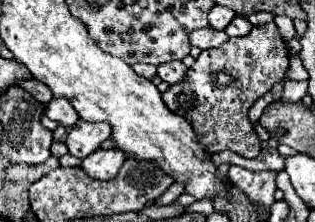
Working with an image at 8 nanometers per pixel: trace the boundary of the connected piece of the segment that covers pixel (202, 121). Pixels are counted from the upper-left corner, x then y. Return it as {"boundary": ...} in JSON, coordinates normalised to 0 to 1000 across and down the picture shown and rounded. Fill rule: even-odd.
{"boundary":[[[870,99],[806,117],[794,153],[730,171],[698,216],[641,225],[616,297],[603,297],[584,351],[546,378],[521,423],[527,477],[610,550],[629,622],[667,685],[737,676],[775,712],[813,712],[825,694],[825,622],[787,541],[800,468],[863,405],[870,378],[902,360],[914,306],[914,207],[889,162]]]}

